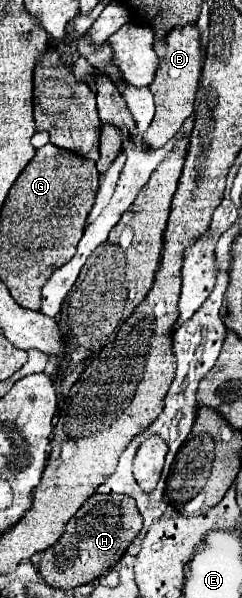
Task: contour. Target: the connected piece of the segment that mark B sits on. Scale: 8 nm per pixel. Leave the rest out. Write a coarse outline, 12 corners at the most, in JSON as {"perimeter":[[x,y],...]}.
{"perimeter":[[197,23],[155,43],[155,117],[143,135],[163,147],[195,113],[203,67]]}

